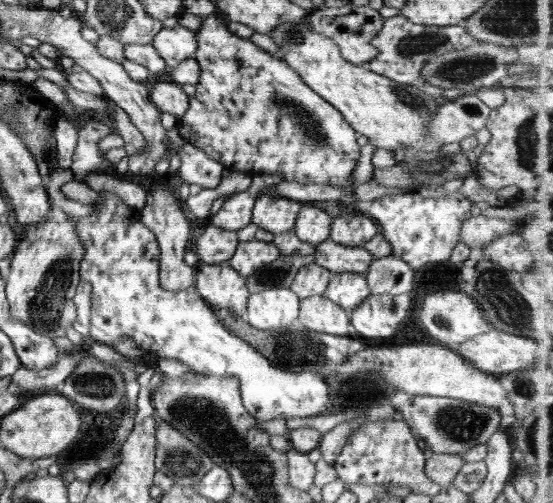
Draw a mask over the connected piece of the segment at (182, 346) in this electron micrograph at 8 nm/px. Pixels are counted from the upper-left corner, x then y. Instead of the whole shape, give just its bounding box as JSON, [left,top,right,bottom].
[77,192,332,421]

